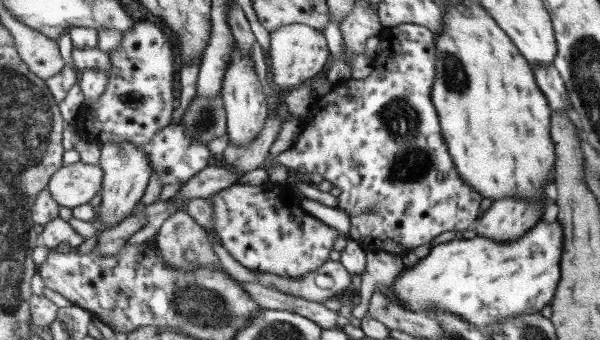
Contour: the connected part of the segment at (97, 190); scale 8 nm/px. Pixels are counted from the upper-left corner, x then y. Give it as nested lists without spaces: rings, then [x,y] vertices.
[[[78,161],[54,173],[47,188],[61,207],[73,210],[103,193],[104,175],[99,164],[95,166]]]

